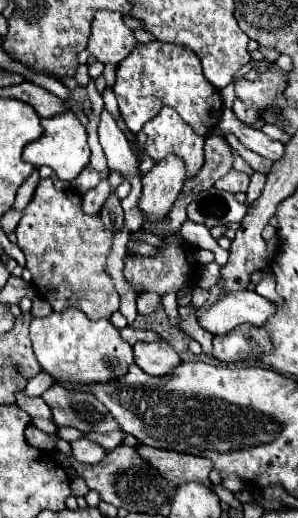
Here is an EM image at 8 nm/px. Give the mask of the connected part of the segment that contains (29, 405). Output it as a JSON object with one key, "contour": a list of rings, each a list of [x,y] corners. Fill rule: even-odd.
{"contour":[[[24,391],[16,393],[16,405],[20,409],[24,409],[30,417],[44,417],[44,419],[52,419],[50,407],[44,403],[42,397],[28,397]]]}

